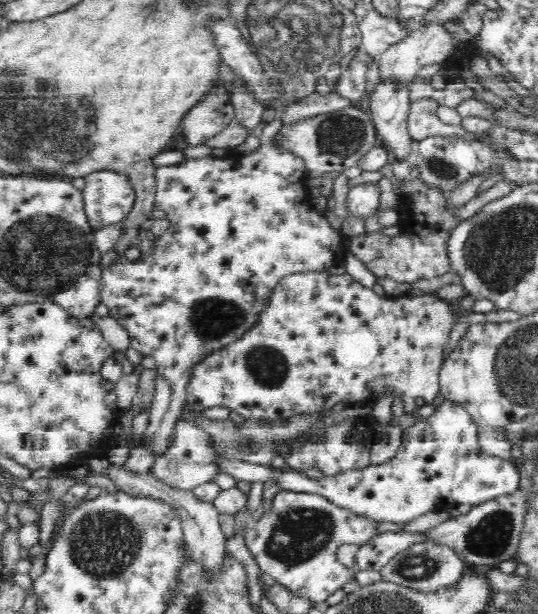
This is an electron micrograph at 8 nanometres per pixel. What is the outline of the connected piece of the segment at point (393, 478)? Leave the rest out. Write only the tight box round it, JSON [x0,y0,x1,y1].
[210,401,521,523]

